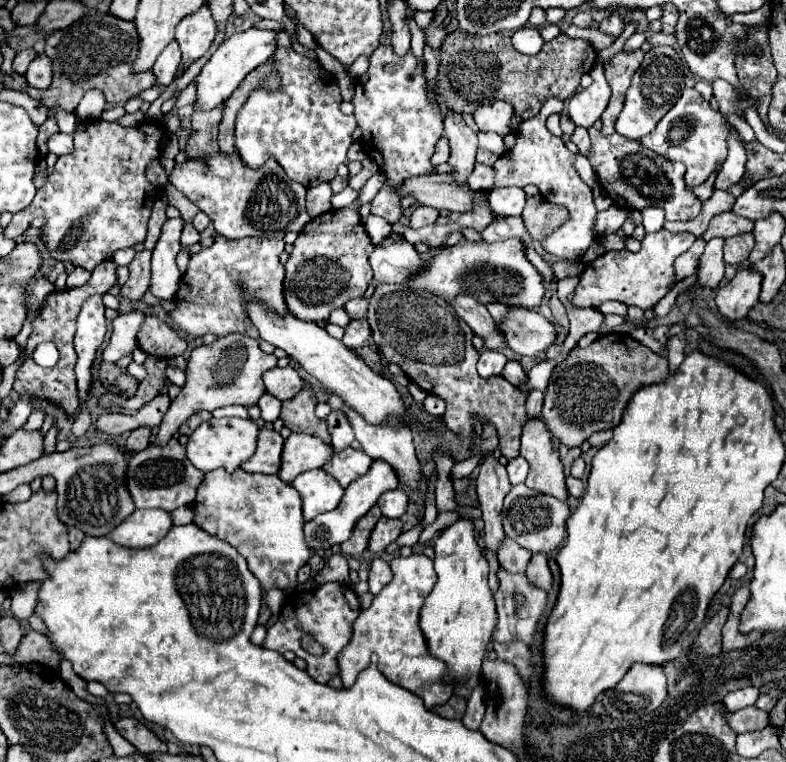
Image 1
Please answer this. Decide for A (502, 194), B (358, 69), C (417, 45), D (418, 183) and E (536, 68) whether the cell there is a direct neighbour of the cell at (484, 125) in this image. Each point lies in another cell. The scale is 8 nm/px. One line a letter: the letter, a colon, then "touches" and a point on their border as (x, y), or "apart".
A: apart
B: apart
C: apart
D: apart
E: touches (496, 100)

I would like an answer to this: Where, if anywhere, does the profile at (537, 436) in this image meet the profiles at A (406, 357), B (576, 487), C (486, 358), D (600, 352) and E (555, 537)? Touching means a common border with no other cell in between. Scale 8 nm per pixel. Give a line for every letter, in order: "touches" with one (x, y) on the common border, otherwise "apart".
A: touches (521, 436)
B: touches (566, 488)
C: apart
D: touches (548, 428)
E: touches (544, 493)

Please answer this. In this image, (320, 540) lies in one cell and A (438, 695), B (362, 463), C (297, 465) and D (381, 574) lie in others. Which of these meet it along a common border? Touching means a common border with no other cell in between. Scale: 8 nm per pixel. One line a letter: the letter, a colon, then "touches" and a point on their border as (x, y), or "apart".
A: apart
B: touches (360, 476)
C: apart
D: apart

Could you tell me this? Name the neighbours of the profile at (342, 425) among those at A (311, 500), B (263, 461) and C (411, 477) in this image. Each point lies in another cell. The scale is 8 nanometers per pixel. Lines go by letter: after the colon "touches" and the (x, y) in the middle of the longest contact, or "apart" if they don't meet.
A: apart
B: apart
C: touches (348, 420)

